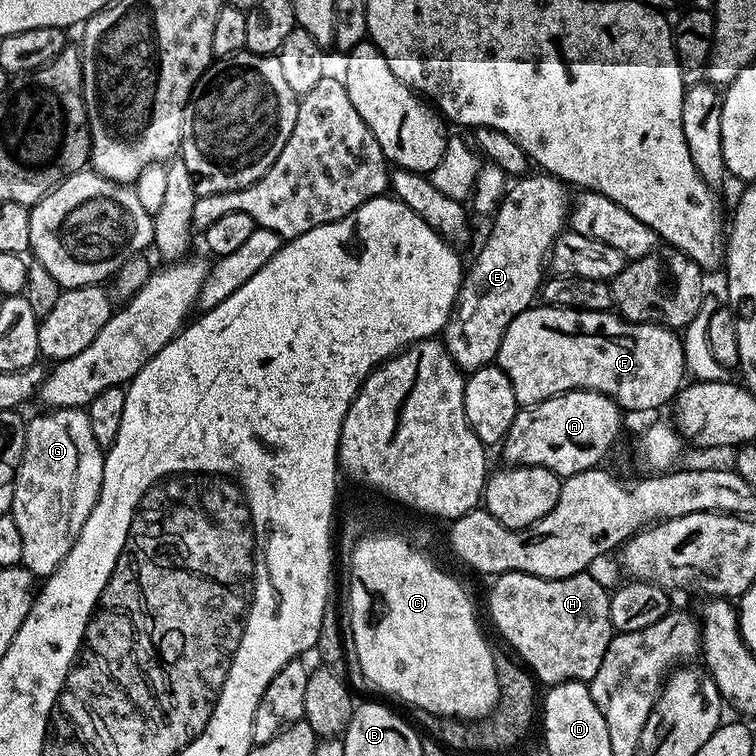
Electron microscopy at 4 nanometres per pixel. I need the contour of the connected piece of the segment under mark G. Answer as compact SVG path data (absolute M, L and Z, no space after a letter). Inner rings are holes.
M54 408L29 419L24 453L16 471L12 521L22 534L20 564L36 578L47 578L70 554L90 510L100 497L105 449L90 430L90 418L82 408Z

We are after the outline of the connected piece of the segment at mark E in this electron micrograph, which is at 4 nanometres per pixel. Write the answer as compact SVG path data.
M525 174L515 181L516 184L507 189L500 207L491 217L492 229L476 256L476 261L464 273L464 281L460 284L460 297L452 310L452 317L442 333L442 343L461 372L467 374L495 361L498 350L502 346L502 334L506 334L506 326L522 314L522 310L533 307L542 292L546 279L546 265L550 260L552 245L561 232L565 231L566 221L570 216L569 185L555 176L547 174Z

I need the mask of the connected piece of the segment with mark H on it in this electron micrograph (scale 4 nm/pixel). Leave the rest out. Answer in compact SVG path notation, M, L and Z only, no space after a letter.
M504 572L495 577L491 584L488 612L501 638L513 648L511 651L523 661L541 685L551 686L567 680L591 682L594 674L598 674L598 666L602 666L602 654L606 654L606 646L610 646L614 635L610 622L609 589L598 586L598 582L594 582L587 572L579 572L561 580L538 578L534 574L521 572Z

